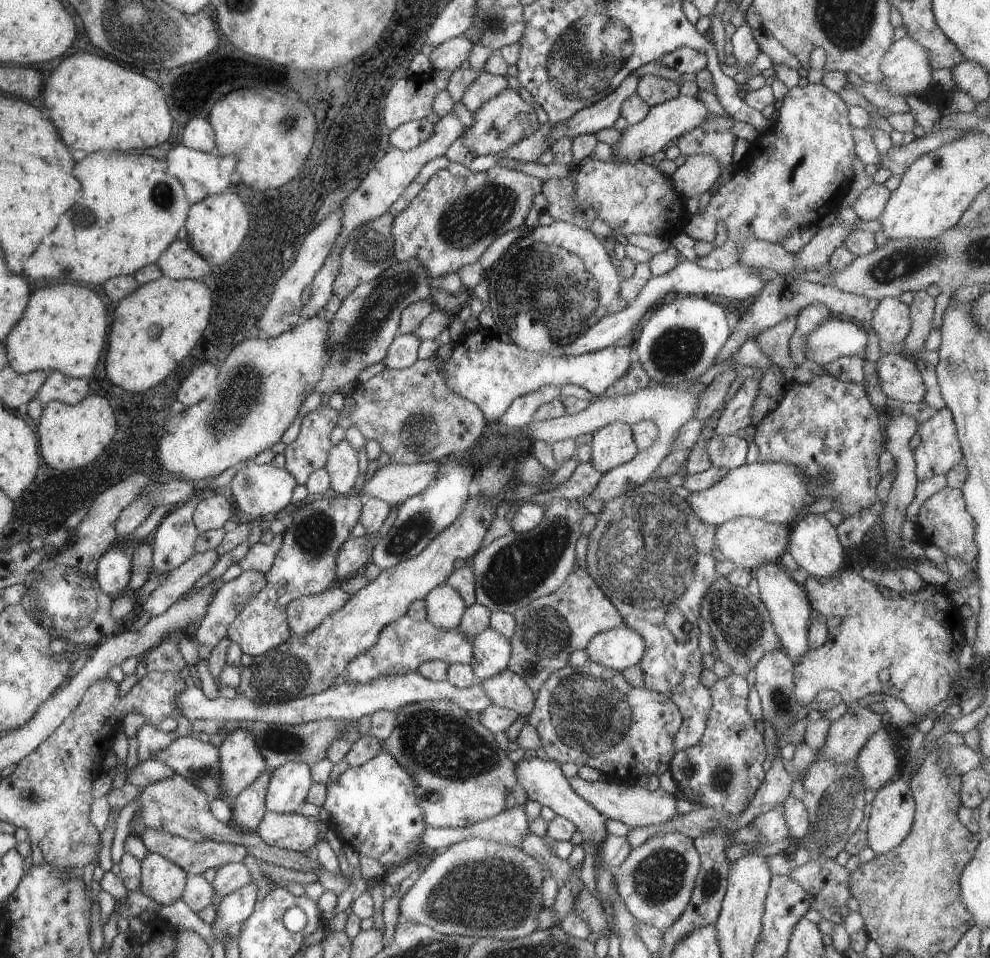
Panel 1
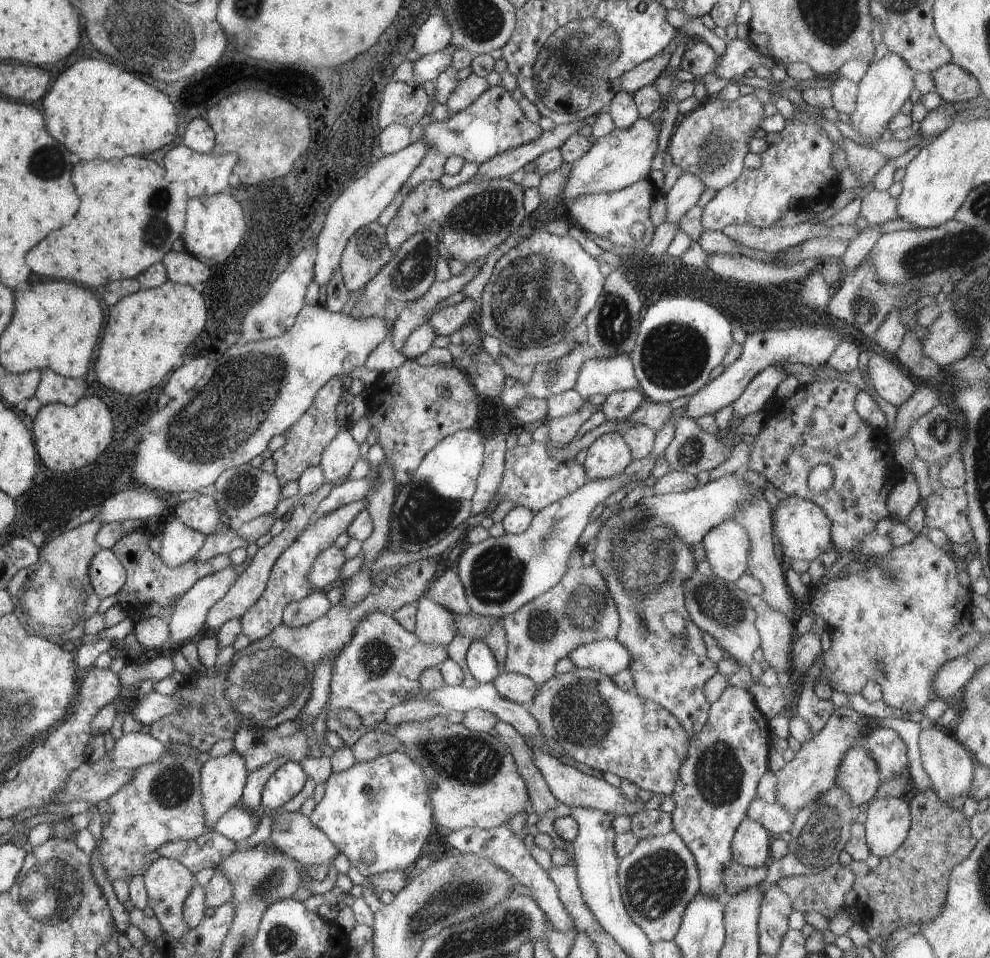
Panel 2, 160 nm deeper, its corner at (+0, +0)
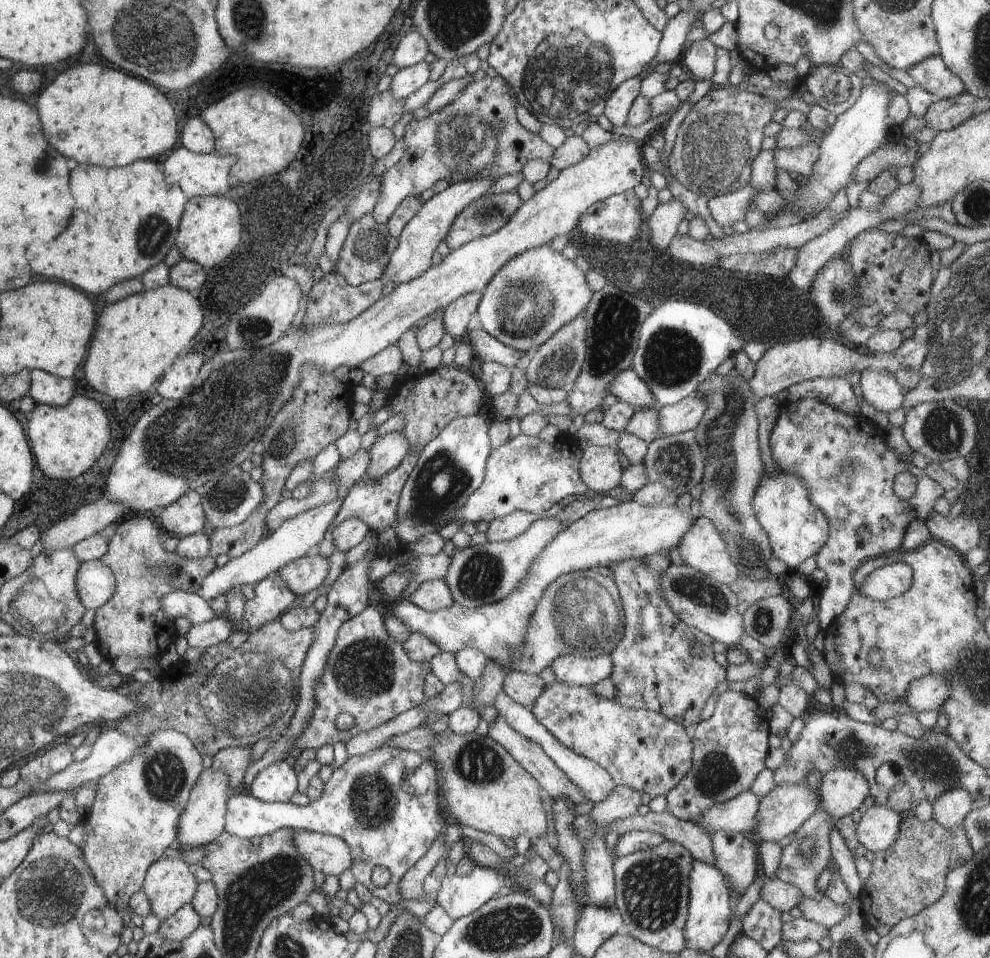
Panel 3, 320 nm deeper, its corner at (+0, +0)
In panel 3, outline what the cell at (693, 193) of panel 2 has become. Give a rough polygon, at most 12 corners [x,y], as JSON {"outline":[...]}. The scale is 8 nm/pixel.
{"outline":[[677,198],[646,218],[650,244],[664,252],[685,218]]}

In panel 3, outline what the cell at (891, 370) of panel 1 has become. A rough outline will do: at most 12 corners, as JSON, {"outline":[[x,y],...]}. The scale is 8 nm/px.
{"outline":[[864,370],[863,399],[882,413],[899,410],[905,393],[895,374]]}

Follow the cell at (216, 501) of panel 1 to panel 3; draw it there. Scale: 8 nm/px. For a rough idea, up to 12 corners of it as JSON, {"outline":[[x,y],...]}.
{"outline":[[192,491],[156,512],[171,536],[206,529],[203,496]]}

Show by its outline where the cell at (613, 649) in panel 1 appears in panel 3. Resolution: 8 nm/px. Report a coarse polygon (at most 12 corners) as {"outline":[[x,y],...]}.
{"outline":[[571,653],[550,668],[559,682],[591,688],[610,676],[610,653]]}

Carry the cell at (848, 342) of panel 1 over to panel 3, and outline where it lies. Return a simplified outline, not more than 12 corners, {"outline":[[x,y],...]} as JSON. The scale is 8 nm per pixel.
{"outline":[[693,393],[659,407],[659,435],[695,430],[708,406]]}

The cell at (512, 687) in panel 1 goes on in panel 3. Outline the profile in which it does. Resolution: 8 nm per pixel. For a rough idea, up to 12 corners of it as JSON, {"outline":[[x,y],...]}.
{"outline":[[508,672],[503,692],[532,710],[548,686],[541,676]]}

